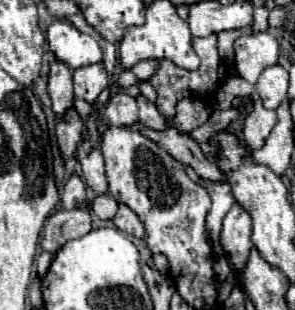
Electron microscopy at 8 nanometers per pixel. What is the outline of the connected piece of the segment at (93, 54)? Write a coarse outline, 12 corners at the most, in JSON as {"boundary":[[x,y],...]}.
{"boundary":[[56,20],[46,32],[50,50],[66,66],[96,64],[96,38]]}

